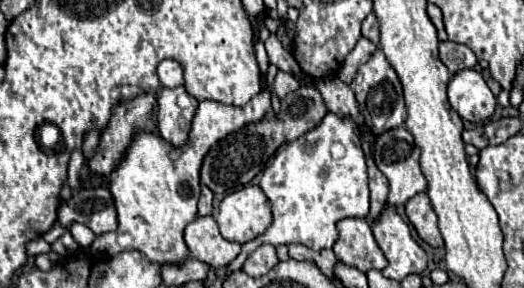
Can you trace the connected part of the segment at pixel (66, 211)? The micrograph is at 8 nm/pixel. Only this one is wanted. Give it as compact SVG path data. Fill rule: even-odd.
M83 188L73 192L59 210L61 226L81 222L89 226L97 236L117 230L117 214L111 192L107 188Z

